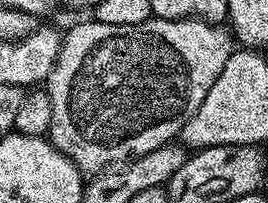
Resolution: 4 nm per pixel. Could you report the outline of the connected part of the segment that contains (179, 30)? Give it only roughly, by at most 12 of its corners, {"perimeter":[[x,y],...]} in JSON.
{"perimeter":[[93,18],[44,81],[97,174],[171,143],[236,44],[222,24]]}

